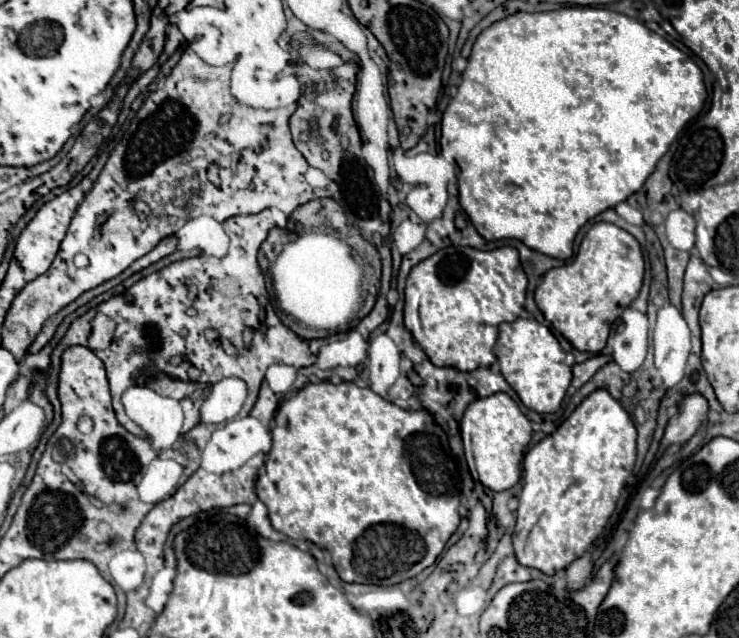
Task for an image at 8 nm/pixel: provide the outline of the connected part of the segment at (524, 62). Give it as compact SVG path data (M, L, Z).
M565 5L556 11L546 13L514 13L502 21L492 23L484 29L474 41L472 55L468 59L468 67L462 73L462 83L458 87L456 97L450 101L442 115L442 137L440 137L440 153L446 160L456 161L458 173L459 202L468 213L472 225L486 241L498 239L518 239L526 243L530 249L556 257L570 259L572 243L578 229L598 213L616 207L616 203L626 201L632 193L636 193L648 175L654 171L660 157L668 151L670 143L676 139L680 129L700 113L706 101L706 87L702 79L700 67L672 43L668 43L658 33L650 31L645 24L638 23L632 17L610 11L606 6Z

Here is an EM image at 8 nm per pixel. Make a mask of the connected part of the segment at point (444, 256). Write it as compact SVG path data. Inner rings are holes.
M446 247L412 267L404 290L404 326L426 351L436 367L454 367L458 371L474 371L496 363L494 343L498 339L498 325L516 321L524 311L526 273L518 259L516 247L498 247L492 251L478 251L472 247Z

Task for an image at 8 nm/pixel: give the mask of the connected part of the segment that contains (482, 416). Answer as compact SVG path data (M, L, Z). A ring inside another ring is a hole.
M494 393L490 397L484 397L482 401L474 401L474 405L468 405L459 425L460 436L464 447L464 457L468 470L474 481L479 481L484 487L492 491L506 491L514 487L520 479L520 463L524 459L524 451L532 439L532 424L526 415L520 411L516 401L506 393Z

